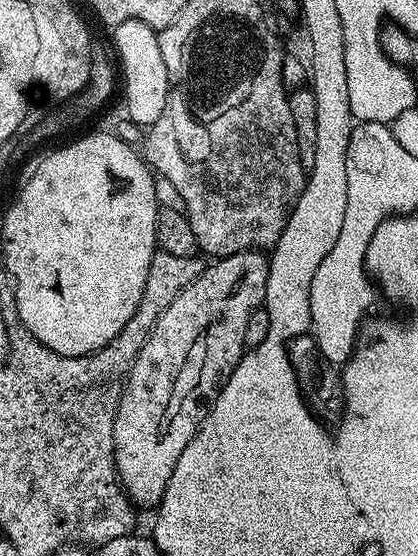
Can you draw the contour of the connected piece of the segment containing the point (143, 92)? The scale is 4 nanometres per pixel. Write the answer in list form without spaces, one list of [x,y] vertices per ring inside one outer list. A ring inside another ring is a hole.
[[[125,20],[113,28],[115,50],[119,53],[117,66],[121,71],[121,94],[127,101],[125,114],[139,127],[149,128],[165,112],[169,84],[169,72],[165,72],[165,60],[161,56],[159,35],[149,24],[141,20]]]

